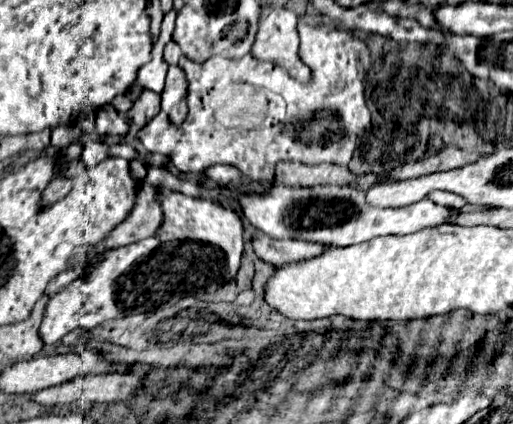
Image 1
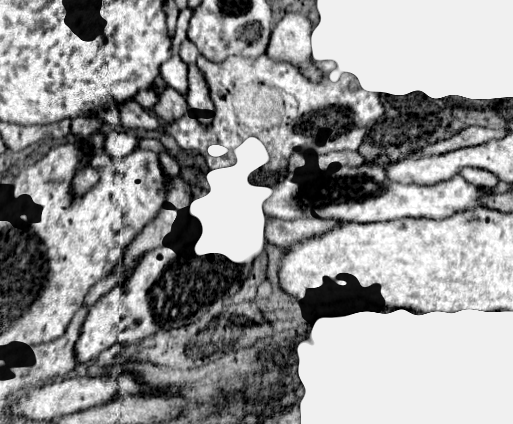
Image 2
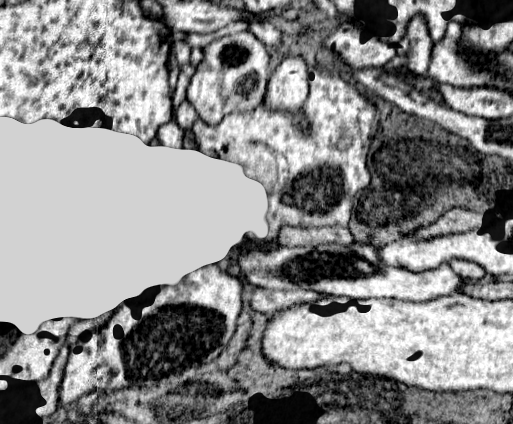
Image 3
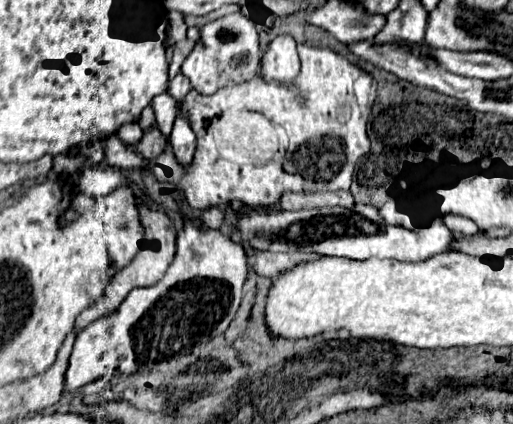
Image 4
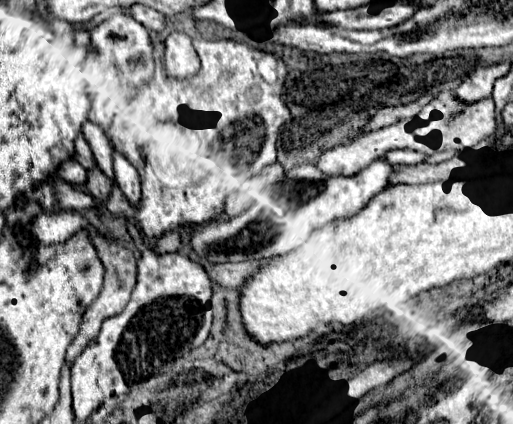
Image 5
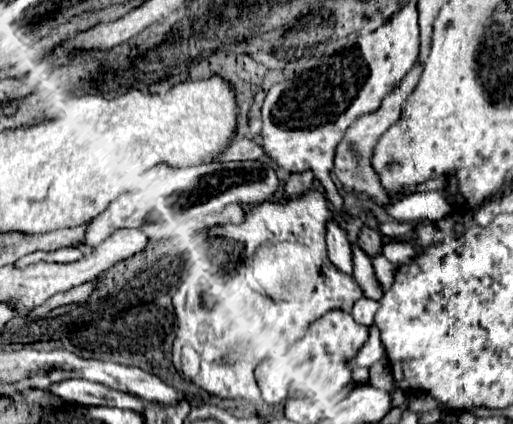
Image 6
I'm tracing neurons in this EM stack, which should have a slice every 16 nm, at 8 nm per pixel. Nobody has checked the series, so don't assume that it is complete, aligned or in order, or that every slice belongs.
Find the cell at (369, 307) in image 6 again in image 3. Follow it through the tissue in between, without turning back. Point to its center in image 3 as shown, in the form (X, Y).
(185, 116)

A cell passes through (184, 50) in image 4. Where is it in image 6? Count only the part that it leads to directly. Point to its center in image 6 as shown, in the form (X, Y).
(371, 351)

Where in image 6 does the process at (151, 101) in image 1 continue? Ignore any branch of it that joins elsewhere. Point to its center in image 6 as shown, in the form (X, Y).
(368, 241)

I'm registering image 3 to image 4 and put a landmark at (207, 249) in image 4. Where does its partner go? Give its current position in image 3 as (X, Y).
(202, 279)

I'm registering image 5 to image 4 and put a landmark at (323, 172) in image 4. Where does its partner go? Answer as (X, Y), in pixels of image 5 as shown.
(244, 157)

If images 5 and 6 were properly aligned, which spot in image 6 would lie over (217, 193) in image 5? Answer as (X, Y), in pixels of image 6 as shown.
(249, 228)

